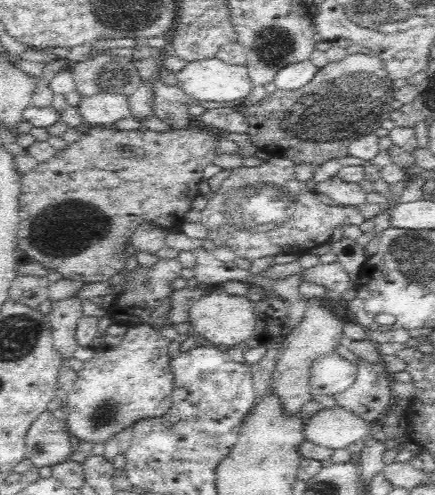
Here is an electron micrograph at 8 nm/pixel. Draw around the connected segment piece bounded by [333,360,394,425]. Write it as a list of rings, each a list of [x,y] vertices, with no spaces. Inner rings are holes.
[[[360,360],[356,381],[333,397],[336,405],[350,409],[369,423],[378,425],[380,418],[394,402],[391,396],[392,378],[385,365],[368,364]]]

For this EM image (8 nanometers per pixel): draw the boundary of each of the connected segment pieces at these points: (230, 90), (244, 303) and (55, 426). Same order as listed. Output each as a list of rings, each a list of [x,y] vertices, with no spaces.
[[[234,42],[222,47],[214,58],[188,63],[175,73],[175,78],[186,97],[200,102],[224,104],[246,98],[252,92],[250,76],[244,64],[245,50],[240,43]]]
[[[229,280],[220,286],[220,289],[209,290],[191,304],[189,310],[189,322],[194,326],[198,334],[202,334],[206,340],[216,346],[236,346],[250,338],[256,326],[256,315],[252,309],[252,303],[246,298],[249,285],[243,281]]]
[[[46,411],[34,421],[25,438],[24,458],[32,464],[36,471],[44,466],[58,466],[72,458],[72,442],[65,420],[58,420],[52,413]]]

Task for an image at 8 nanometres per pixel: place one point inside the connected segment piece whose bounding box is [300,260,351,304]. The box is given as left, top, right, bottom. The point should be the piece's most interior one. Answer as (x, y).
(332, 276)

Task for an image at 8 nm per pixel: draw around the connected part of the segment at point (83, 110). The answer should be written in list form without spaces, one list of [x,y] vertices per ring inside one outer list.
[[[112,92],[94,94],[84,97],[78,108],[84,122],[96,127],[111,127],[119,120],[133,116],[126,94]]]

